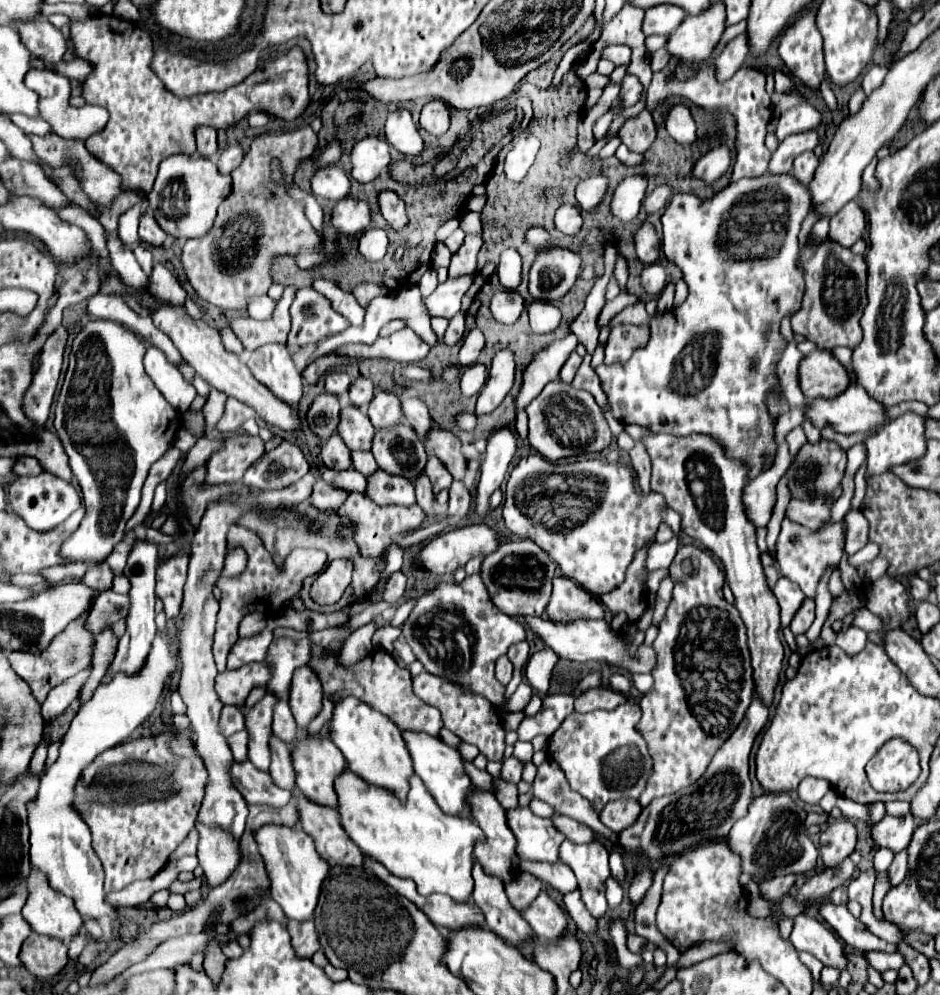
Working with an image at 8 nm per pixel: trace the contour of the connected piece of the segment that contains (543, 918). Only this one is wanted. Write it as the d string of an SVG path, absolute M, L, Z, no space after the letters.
M540 892L528 908L522 910L524 920L530 924L534 934L542 940L554 940L566 930L566 912L546 894Z

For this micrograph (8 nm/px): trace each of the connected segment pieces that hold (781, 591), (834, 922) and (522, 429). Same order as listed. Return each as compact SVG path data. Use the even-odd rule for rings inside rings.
M780 578L772 590L774 590L774 596L776 596L778 604L780 604L780 620L782 620L782 626L788 626L790 620L792 620L792 616L796 614L798 606L802 604L802 600L806 596L788 578Z
M826 902L826 904L820 906L820 914L836 930L836 934L852 948L858 948L858 950L884 950L884 952L894 952L896 950L894 944L886 944L878 936L874 936L864 926L864 922L860 922L858 918L854 918L850 914L850 910L844 904L834 906L834 904Z
M525 409L517 412L515 420L515 431L519 439L527 439L528 435L528 417Z

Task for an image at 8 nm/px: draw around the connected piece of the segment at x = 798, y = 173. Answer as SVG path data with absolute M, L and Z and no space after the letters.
M804 152L804 154L800 154L800 156L794 160L794 176L796 176L796 180L802 182L802 184L810 182L816 166L818 166L818 158L814 156L814 152Z

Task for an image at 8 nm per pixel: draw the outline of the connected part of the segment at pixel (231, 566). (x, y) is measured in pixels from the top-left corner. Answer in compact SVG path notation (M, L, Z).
M234 548L234 550L230 550L230 552L226 554L226 566L224 566L224 570L222 570L222 576L240 574L240 572L244 570L244 566L246 566L246 554L244 554L244 550Z

